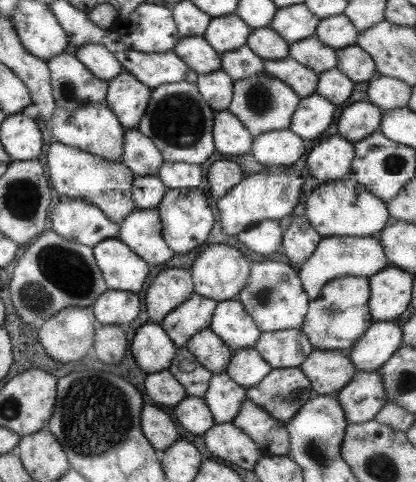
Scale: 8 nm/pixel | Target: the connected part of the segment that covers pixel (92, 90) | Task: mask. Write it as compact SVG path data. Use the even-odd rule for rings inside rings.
M58 53L45 63L50 73L51 95L56 107L76 110L104 104L107 81L96 79L72 55Z

